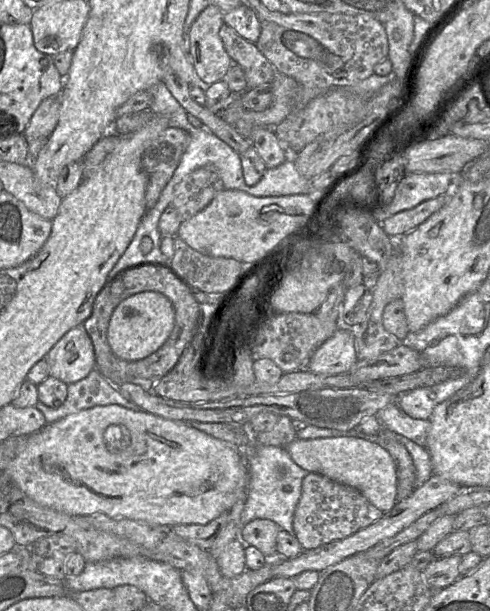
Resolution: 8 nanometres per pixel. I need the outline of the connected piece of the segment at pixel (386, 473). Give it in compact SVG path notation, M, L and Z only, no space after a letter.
M296 438L285 447L291 459L302 469L323 475L359 491L383 513L397 502L397 477L393 460L380 445L359 438Z

